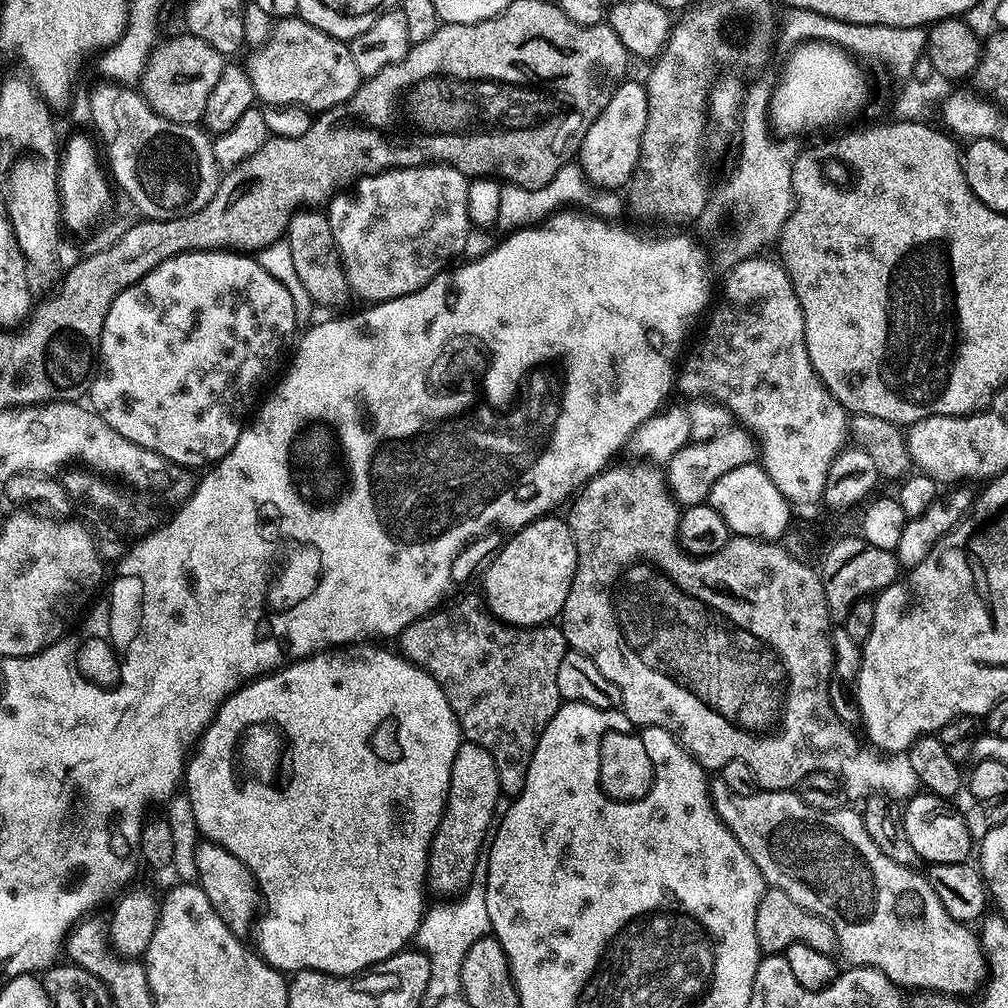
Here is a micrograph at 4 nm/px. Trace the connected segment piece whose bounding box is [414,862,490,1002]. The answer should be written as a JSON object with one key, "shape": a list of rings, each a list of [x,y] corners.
{"shape":[[[487,863],[477,864],[472,883],[465,892],[447,902],[436,902],[440,904],[434,905],[433,908],[431,905],[420,919],[420,925],[416,927],[415,947],[430,958],[430,982],[426,986],[426,997],[429,1001],[435,1002],[459,993],[462,958],[466,958],[466,950],[470,950],[474,942],[489,935],[490,914],[486,914],[487,877]]]}

